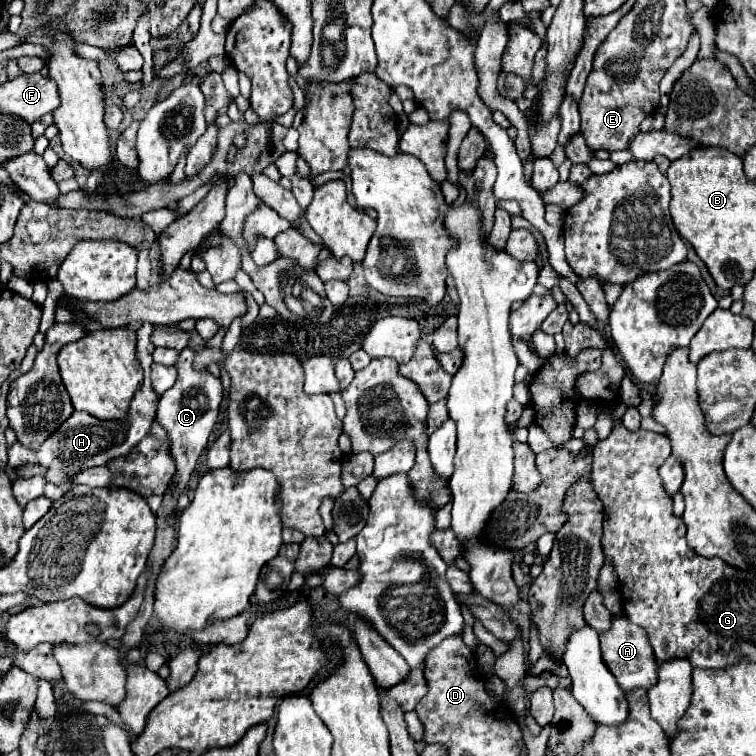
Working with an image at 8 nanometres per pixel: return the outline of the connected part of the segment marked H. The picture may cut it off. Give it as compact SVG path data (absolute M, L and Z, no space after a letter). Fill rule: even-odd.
M144 379L144 385L136 391L136 397L130 403L130 413L124 421L100 421L84 411L74 411L72 417L68 417L68 421L64 421L64 425L60 425L60 429L56 429L56 433L52 433L52 437L48 437L44 445L40 445L40 449L26 449L18 441L12 443L8 447L8 467L20 469L26 465L40 465L46 469L46 483L54 483L62 489L68 489L72 487L72 479L76 473L90 467L106 465L116 457L128 455L132 447L148 435L150 423L156 415L156 403L158 397L150 385L150 379Z

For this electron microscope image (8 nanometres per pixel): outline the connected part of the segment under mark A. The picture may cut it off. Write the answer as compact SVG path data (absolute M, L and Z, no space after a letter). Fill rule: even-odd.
M614 617L612 627L608 631L600 633L600 647L602 647L604 663L608 665L608 669L612 671L612 675L616 677L618 685L624 691L638 689L638 687L648 689L656 683L658 661L652 653L652 645L648 641L648 635L644 633L644 629L640 629L640 625L632 625L626 617Z

